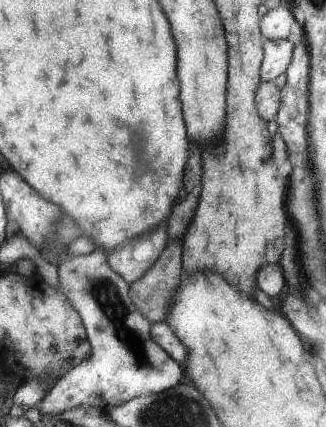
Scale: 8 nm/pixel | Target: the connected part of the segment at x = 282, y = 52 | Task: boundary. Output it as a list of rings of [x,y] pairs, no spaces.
[[[288,39],[265,40],[263,57],[259,66],[259,82],[271,82],[282,75],[290,64],[293,44]]]

